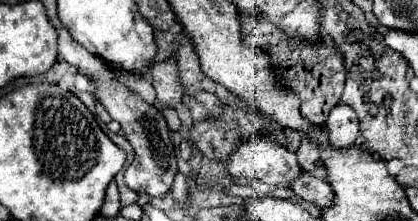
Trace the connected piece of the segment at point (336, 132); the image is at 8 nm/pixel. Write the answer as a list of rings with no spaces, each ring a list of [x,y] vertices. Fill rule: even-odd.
[[[339,103],[329,115],[325,123],[325,131],[327,131],[327,141],[333,149],[353,147],[359,135],[359,121],[355,111],[349,105]]]

